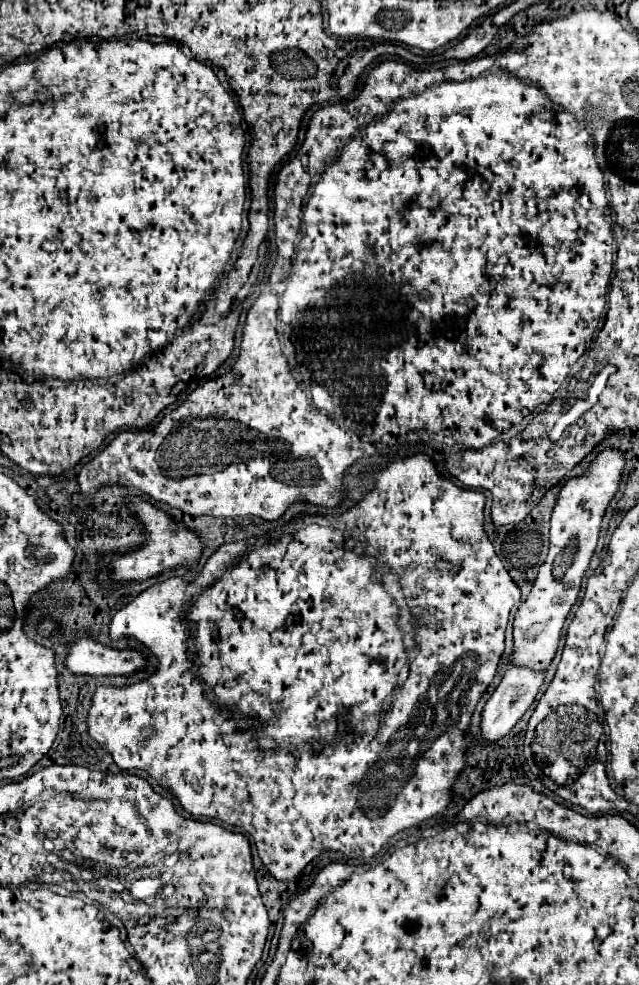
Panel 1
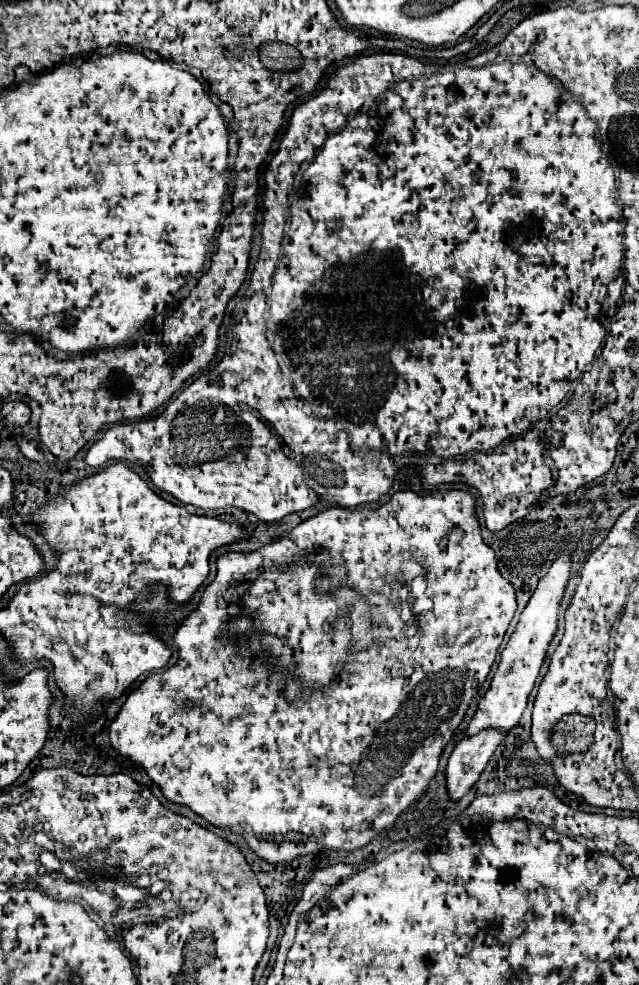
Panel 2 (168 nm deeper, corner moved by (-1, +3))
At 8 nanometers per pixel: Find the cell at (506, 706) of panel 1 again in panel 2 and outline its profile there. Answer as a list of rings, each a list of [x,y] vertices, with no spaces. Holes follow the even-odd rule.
[[[486,728],[456,744],[446,768],[446,788],[452,800],[460,800],[472,788],[504,736],[506,732],[498,728]]]

